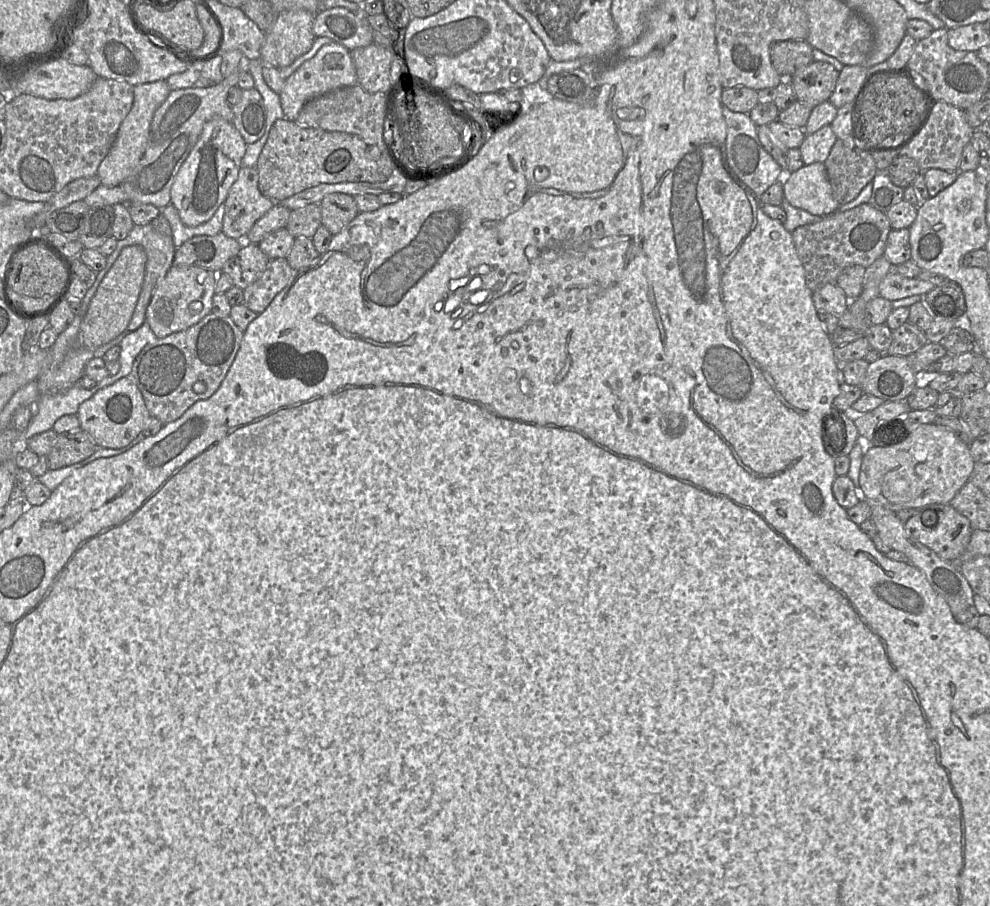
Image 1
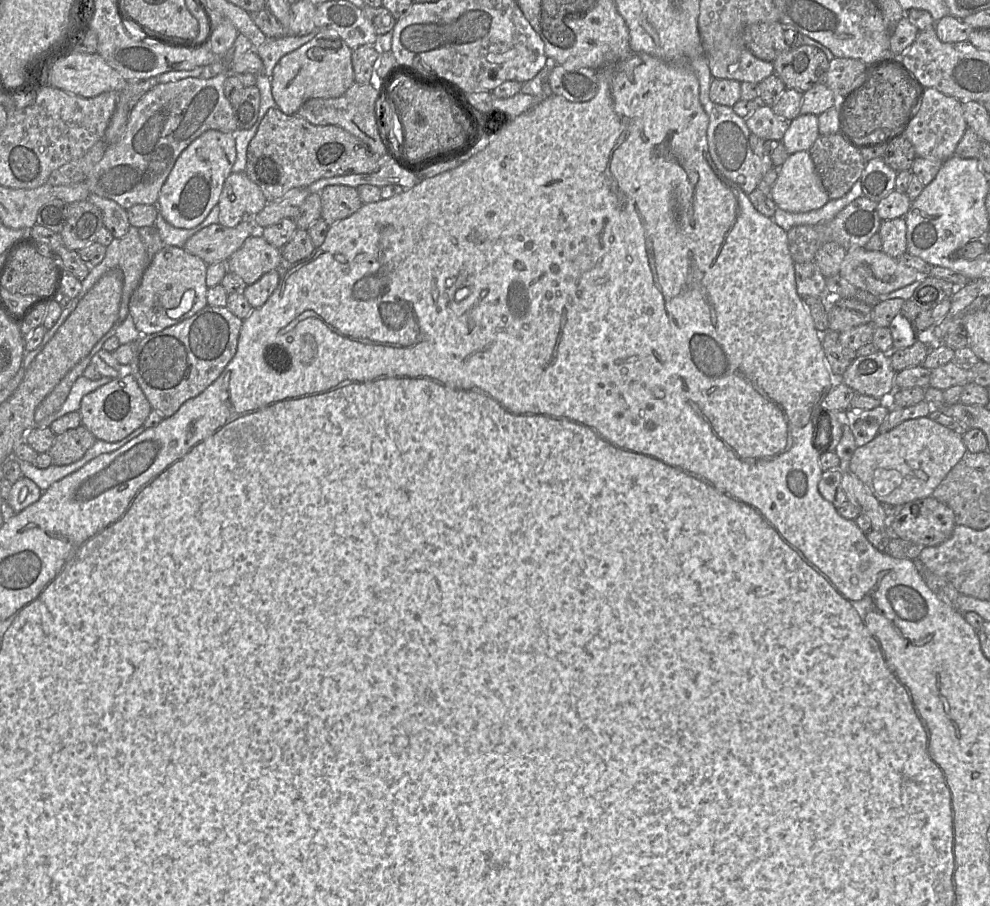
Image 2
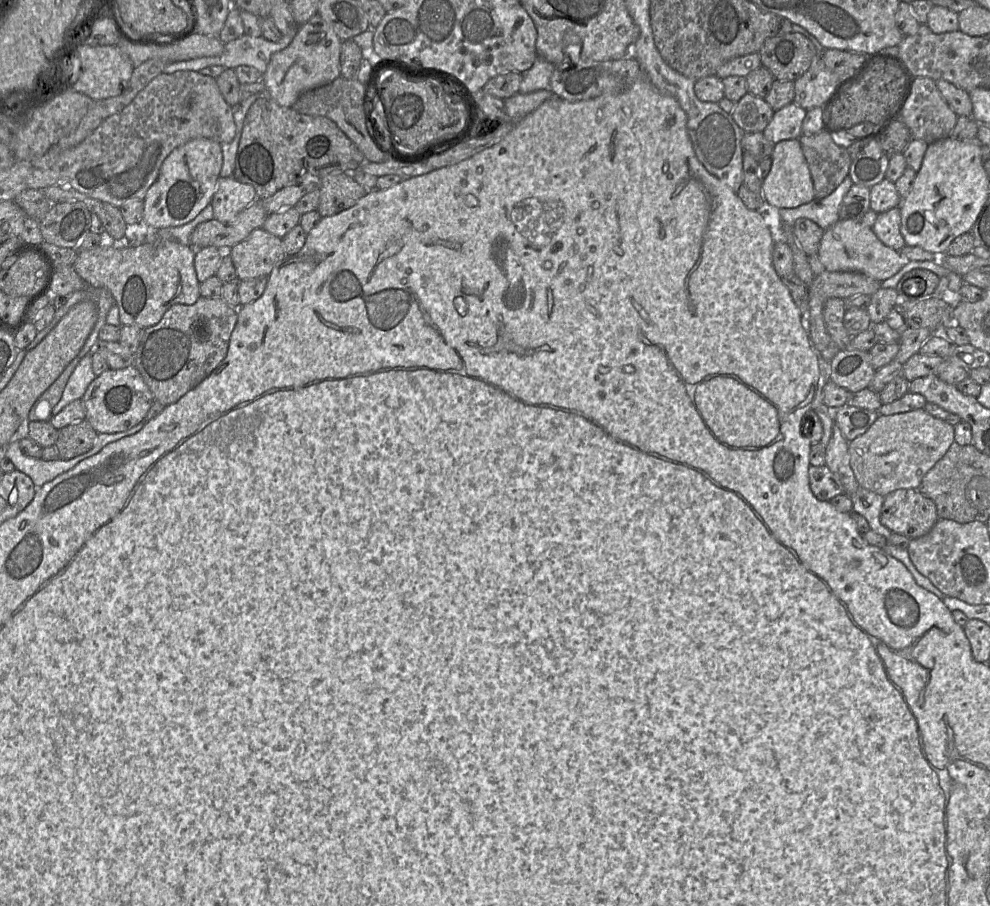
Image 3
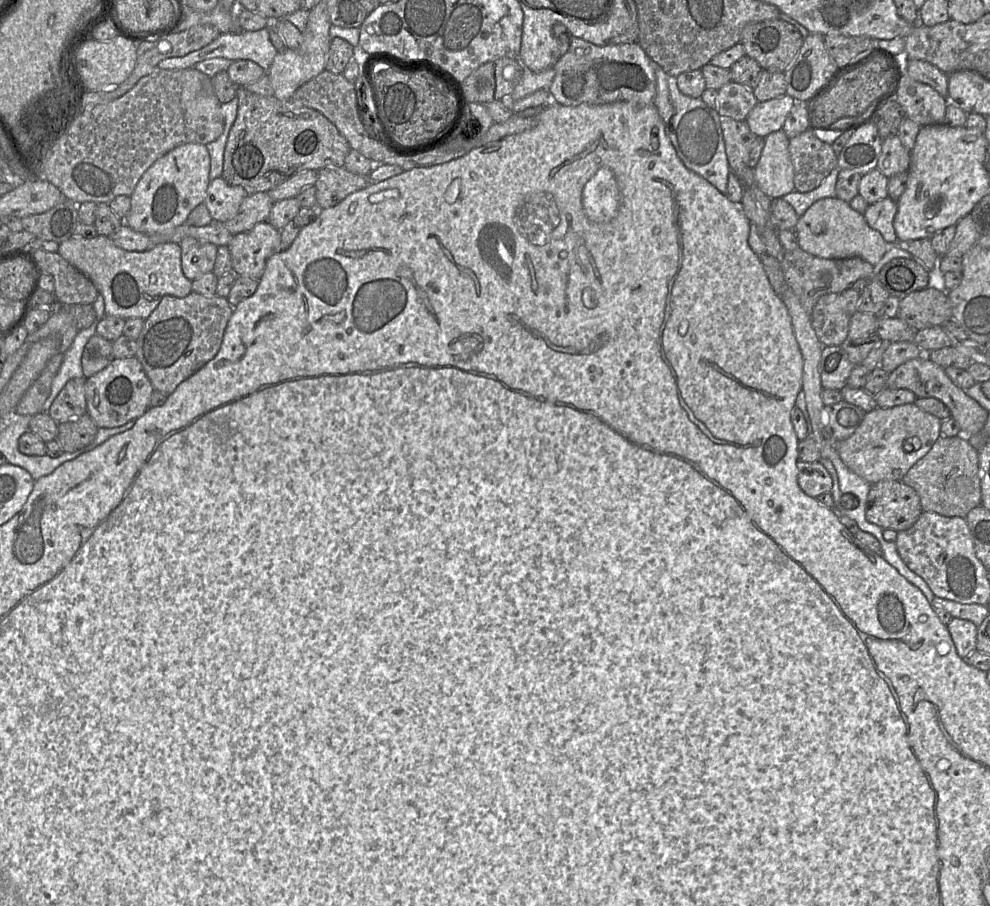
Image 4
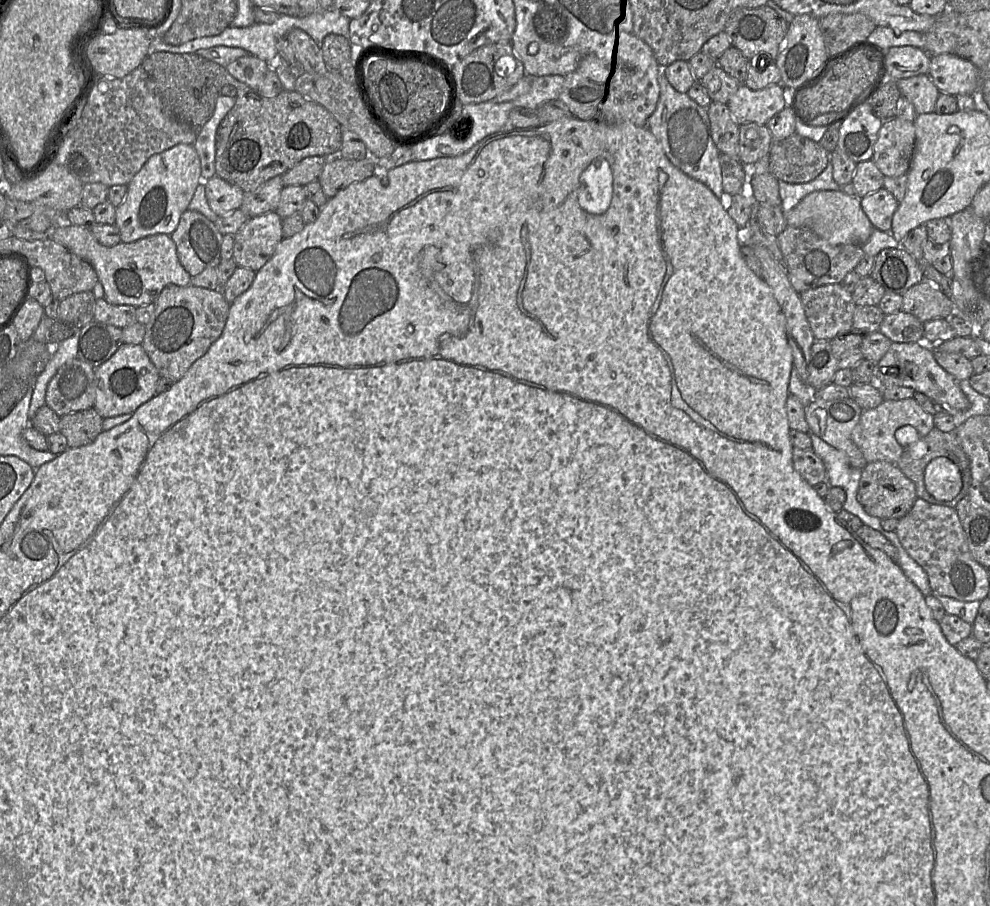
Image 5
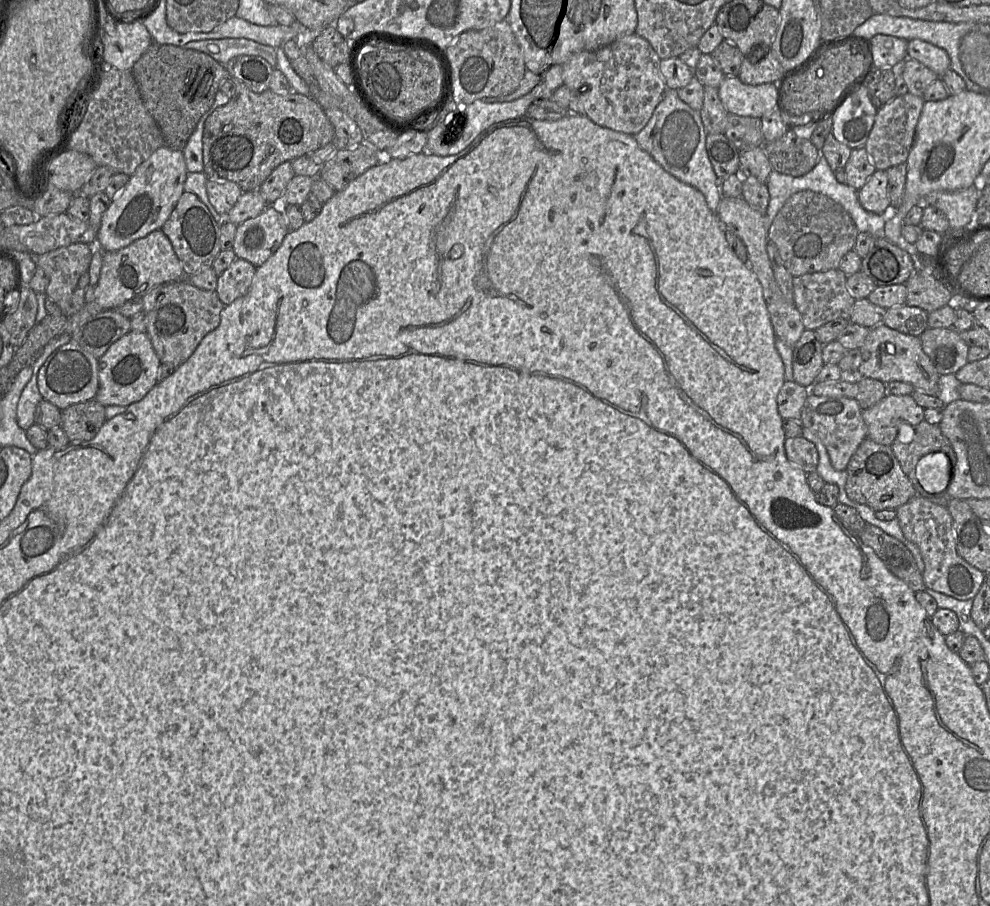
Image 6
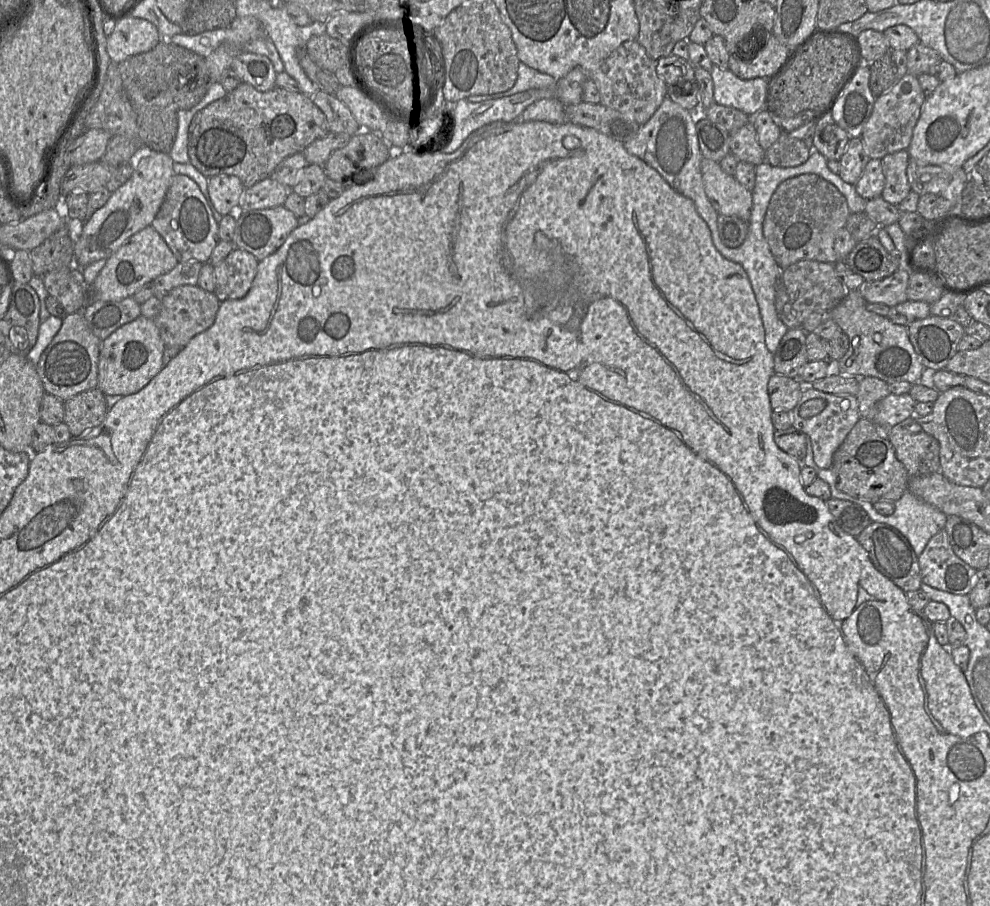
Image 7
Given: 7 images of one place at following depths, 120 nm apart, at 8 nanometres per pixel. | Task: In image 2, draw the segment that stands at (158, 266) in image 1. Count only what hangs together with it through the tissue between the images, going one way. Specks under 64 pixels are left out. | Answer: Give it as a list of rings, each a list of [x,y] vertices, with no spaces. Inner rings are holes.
[[[153,226],[148,227],[130,227],[127,234],[121,238],[114,238],[112,243],[107,247],[106,255],[103,261],[98,264],[97,266],[91,268],[89,275],[82,281],[82,288],[79,294],[71,299],[68,300],[67,306],[62,310],[62,313],[55,323],[55,325],[49,329],[40,346],[45,346],[55,335],[57,330],[61,327],[61,325],[66,321],[68,316],[74,311],[80,300],[88,293],[90,289],[94,287],[94,285],[110,270],[112,269],[121,269],[124,276],[124,284],[122,289],[122,296],[120,302],[120,309],[119,309],[119,316],[117,322],[113,328],[116,328],[126,319],[129,315],[129,301],[131,295],[139,286],[141,279],[145,270],[151,264],[154,256],[165,247],[165,243],[162,240],[158,229]]]

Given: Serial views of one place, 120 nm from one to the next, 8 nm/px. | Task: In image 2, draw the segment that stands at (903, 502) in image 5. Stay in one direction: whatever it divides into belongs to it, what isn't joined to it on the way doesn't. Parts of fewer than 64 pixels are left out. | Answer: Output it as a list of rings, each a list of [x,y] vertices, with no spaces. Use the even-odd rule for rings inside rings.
[[[933,496],[889,509],[889,532],[922,548],[948,540],[956,525],[953,510]]]

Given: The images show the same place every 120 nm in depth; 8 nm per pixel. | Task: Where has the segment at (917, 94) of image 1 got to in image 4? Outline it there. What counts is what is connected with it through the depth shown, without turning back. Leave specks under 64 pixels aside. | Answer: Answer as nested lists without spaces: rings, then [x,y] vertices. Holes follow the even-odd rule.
[[[873,54],[858,67],[843,74],[828,92],[807,103],[809,116],[817,126],[840,132],[852,131],[873,119],[876,106],[888,97],[895,81],[895,71],[889,60]]]

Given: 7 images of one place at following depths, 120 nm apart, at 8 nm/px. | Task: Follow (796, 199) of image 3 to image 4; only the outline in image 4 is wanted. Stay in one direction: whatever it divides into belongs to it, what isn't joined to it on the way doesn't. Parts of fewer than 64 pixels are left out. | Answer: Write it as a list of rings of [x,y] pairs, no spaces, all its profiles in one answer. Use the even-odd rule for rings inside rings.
[[[782,130],[769,134],[765,138],[761,158],[755,167],[756,183],[771,199],[783,198],[796,191],[789,140]]]

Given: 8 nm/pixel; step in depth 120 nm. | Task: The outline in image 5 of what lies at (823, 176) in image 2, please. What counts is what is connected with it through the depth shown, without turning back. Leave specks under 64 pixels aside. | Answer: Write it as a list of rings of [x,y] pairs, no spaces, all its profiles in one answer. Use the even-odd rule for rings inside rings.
[[[797,133],[774,140],[768,156],[769,172],[790,184],[814,180],[830,161],[830,154],[819,143]]]

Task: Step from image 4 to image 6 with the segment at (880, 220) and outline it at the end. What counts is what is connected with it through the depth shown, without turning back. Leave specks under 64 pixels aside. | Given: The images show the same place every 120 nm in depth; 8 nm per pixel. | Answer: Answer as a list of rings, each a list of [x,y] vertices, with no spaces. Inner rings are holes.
[[[876,169],[866,184],[858,191],[858,199],[861,206],[868,212],[887,215],[891,206],[886,172]]]

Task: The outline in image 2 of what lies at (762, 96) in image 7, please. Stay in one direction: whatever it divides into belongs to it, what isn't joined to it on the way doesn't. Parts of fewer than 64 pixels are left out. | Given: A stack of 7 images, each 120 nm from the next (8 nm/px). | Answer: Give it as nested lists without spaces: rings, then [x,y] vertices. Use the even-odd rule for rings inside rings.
[[[800,114],[790,121],[781,142],[790,155],[799,151],[809,151],[819,135],[818,116]]]

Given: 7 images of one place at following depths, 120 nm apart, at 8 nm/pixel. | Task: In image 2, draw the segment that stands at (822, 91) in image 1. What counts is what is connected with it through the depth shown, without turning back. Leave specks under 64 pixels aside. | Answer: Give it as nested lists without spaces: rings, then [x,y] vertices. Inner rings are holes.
[[[809,45],[790,48],[772,62],[774,74],[783,81],[786,88],[794,89],[800,93],[806,92],[817,83],[825,83],[829,63],[821,50]]]

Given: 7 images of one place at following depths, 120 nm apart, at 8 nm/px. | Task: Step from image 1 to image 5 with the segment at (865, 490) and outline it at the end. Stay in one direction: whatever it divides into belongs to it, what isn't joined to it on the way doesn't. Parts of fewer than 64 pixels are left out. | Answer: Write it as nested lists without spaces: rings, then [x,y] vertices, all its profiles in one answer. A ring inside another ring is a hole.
[[[914,398],[883,400],[877,407],[862,411],[852,431],[852,441],[867,463],[886,461],[897,464],[905,448],[926,436],[934,427],[934,416],[926,412]]]

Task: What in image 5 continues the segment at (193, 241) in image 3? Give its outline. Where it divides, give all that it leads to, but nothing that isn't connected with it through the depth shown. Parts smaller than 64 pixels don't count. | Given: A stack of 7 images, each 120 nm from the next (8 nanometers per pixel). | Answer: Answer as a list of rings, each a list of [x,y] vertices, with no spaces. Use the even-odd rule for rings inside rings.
[[[282,175],[275,176],[255,191],[244,193],[244,199],[240,209],[249,218],[275,211],[280,202],[283,189]]]

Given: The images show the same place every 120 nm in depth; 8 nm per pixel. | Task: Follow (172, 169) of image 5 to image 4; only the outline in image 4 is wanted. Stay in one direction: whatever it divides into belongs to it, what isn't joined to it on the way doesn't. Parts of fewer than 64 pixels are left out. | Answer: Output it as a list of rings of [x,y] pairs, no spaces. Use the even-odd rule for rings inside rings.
[[[186,143],[155,161],[144,173],[131,195],[131,208],[123,220],[131,229],[160,233],[184,224],[190,212],[205,201],[210,183],[210,154],[206,145]]]

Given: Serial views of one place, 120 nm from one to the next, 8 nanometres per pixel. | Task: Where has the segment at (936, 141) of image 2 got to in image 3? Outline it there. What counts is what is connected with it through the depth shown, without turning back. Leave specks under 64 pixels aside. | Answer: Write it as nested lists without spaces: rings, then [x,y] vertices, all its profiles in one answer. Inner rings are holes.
[[[914,77],[901,120],[912,137],[928,144],[951,136],[958,115],[951,109],[934,80]]]

